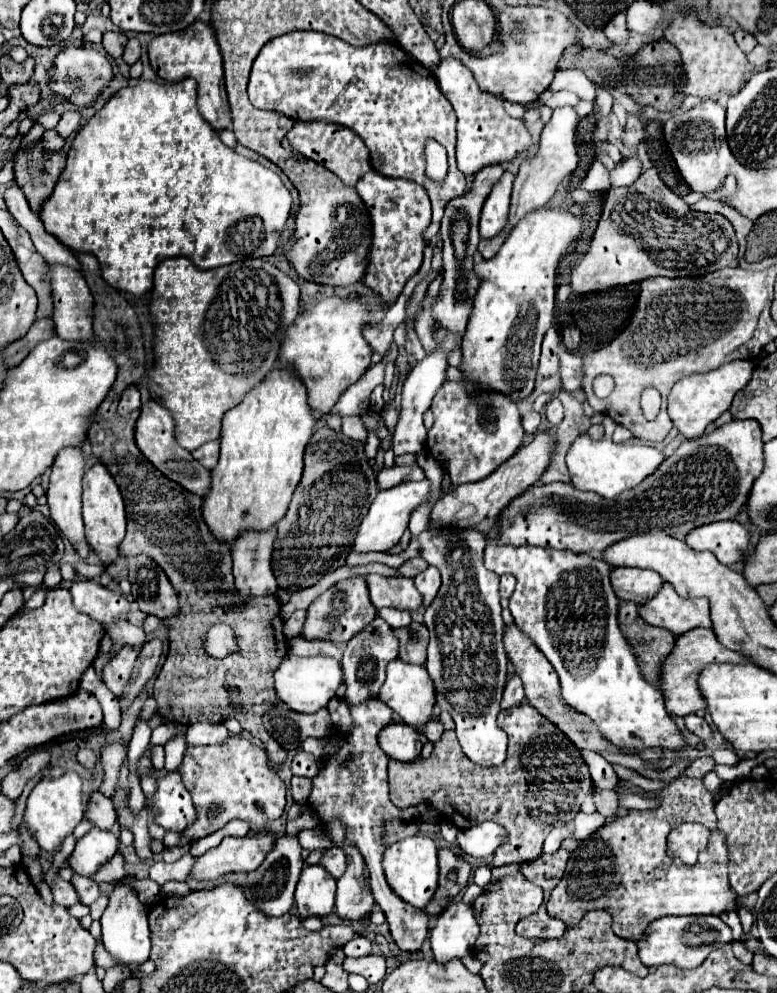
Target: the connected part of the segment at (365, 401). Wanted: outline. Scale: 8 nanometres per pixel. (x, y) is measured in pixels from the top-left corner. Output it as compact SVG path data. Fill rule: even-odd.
M391 344L389 354L375 366L371 366L353 386L349 386L341 398L337 400L337 404L325 414L327 416L349 416L349 414L365 414L369 410L369 396L373 392L375 386L383 384L383 368L385 368L385 360L395 360L397 356L397 346Z

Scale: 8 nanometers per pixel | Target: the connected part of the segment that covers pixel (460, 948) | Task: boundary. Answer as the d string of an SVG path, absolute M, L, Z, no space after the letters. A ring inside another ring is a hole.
M453 902L441 912L435 926L431 928L431 948L435 962L445 964L453 958L465 958L473 952L479 924L469 904Z

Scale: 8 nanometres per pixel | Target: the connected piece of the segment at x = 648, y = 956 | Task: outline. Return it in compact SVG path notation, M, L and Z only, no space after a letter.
M663 916L647 926L637 946L645 966L673 964L677 968L697 968L703 964L709 952L729 944L731 940L731 928L719 916Z

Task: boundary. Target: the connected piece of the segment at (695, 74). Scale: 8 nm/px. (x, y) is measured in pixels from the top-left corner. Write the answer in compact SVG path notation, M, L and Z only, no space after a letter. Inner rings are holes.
M675 16L675 20L667 26L665 30L665 40L669 40L671 44L675 44L681 52L681 58L683 58L683 68L685 68L685 74L687 74L687 82L685 82L685 88L683 92L689 94L689 96L699 96L699 98L711 98L715 94L737 94L745 82L757 72L749 60L747 60L747 54L737 46L733 34L725 28L709 28L705 26L703 22L699 22L697 18L693 16Z

